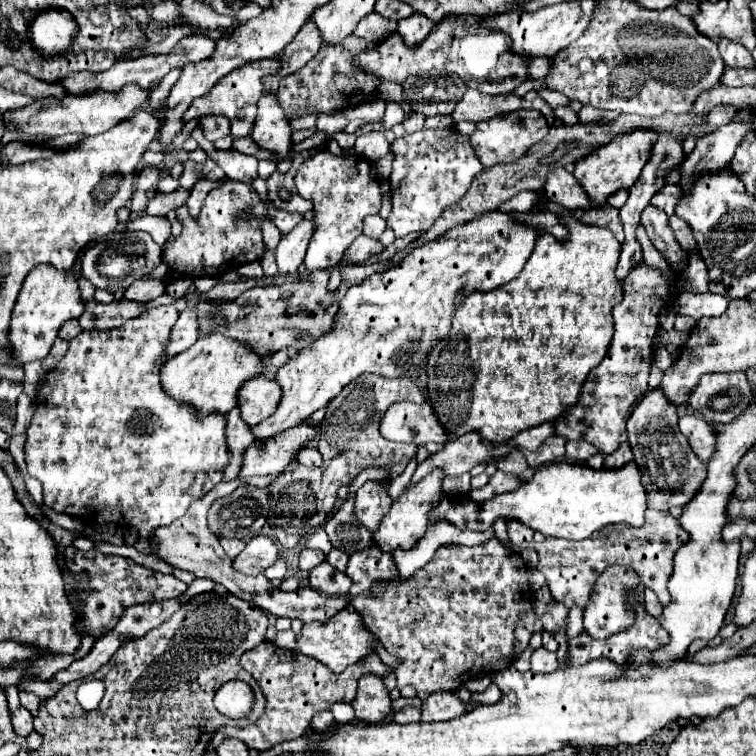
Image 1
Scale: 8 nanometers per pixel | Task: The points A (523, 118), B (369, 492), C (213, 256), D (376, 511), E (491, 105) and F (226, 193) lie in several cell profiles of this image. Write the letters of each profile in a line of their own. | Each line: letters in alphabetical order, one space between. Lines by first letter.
A
B D
C F
E

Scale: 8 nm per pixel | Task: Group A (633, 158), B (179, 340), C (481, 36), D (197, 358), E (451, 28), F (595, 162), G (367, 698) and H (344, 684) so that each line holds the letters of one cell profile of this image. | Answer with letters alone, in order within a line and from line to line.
A F
B
C E
D
G
H

